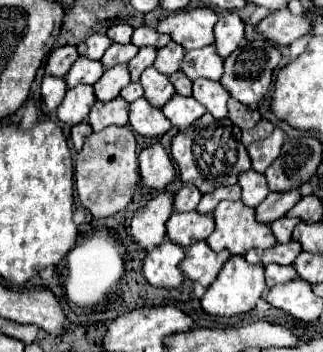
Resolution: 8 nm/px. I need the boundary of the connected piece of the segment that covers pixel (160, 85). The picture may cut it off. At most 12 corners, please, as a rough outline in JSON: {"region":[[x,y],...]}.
{"region":[[148,67],[140,85],[158,109],[174,95],[170,79]]}

